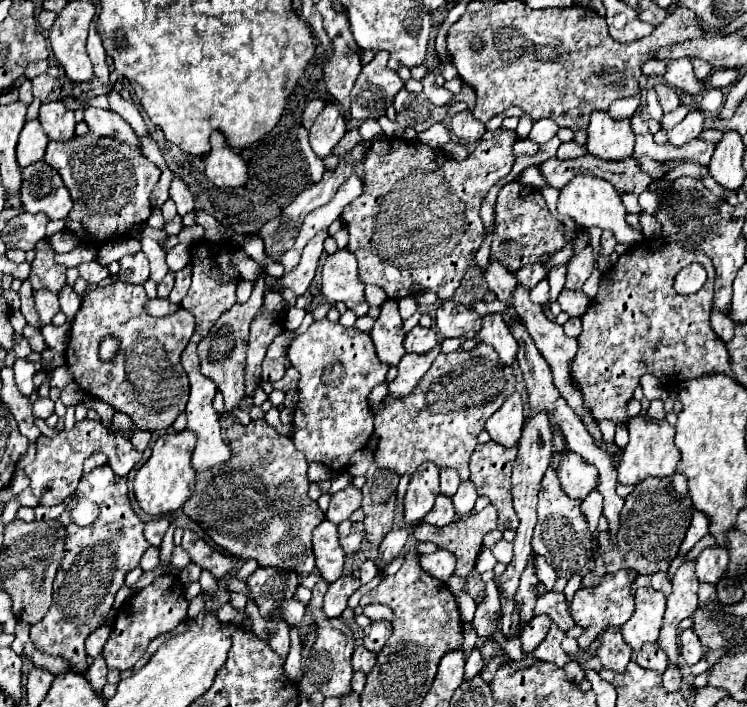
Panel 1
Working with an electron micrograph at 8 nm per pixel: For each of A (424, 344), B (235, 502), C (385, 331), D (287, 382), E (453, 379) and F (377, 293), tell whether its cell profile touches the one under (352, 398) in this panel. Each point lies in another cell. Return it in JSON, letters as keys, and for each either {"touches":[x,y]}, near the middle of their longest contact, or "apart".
{"A":"apart","B":{"touches":[299,450]},"C":{"touches":[375,351]},"D":{"touches":[298,374]},"E":{"touches":[373,422]},"F":"apart"}

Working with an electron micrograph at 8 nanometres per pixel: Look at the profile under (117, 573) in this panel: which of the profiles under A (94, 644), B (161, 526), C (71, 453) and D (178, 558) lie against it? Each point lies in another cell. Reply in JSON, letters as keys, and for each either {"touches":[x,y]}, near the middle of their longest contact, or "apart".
{"A":{"touches":[90,635]},"B":{"touches":[145,536]},"C":{"touches":[115,472]},"D":"apart"}

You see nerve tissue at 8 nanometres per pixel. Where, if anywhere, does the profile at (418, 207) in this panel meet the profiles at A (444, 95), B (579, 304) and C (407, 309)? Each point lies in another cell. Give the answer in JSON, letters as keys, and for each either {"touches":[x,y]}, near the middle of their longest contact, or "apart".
{"A":"apart","B":"apart","C":{"touches":[405,296]}}

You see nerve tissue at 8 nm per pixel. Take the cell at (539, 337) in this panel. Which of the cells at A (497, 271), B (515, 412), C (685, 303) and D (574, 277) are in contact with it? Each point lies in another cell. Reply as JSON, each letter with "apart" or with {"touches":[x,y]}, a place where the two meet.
{"A":{"touches":[511,293]},"B":"apart","C":{"touches":[576,386]},"D":"apart"}

